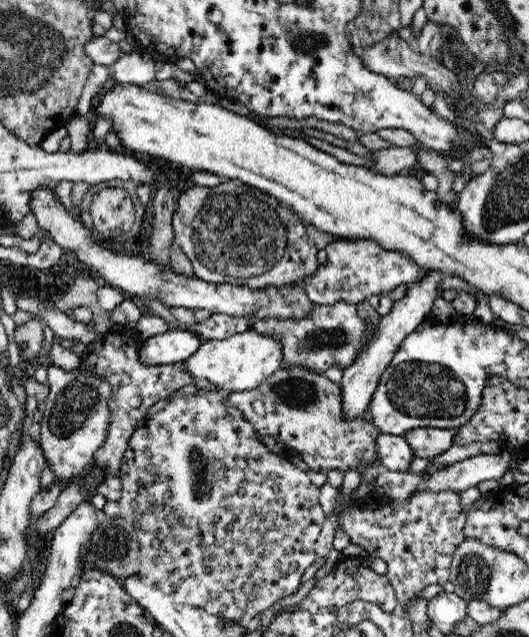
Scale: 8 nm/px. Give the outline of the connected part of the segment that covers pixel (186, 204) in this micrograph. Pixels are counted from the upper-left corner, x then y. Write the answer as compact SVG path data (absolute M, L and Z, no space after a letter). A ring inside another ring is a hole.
M229 180L216 187L194 186L178 196L179 207L172 218L174 241L192 264L196 277L211 284L232 284L262 289L268 285L303 282L316 271L318 247L307 234L302 219L275 197L239 180Z

